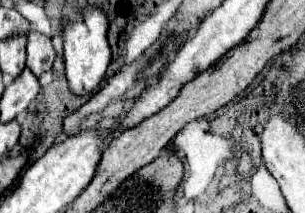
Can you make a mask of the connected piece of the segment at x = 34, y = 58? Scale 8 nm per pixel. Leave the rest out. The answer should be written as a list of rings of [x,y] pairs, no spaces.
[[[39,32],[27,34],[27,68],[39,78],[43,72],[49,72],[55,60],[55,50],[51,38]]]

